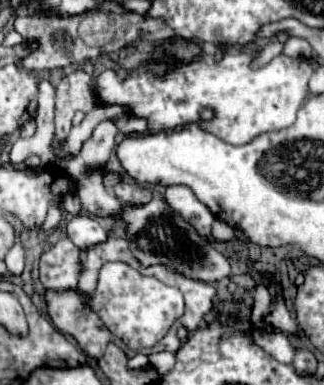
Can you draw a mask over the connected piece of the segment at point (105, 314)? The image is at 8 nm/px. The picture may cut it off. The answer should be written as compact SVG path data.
M110 262L100 270L98 290L90 306L100 314L110 332L122 338L130 350L152 348L184 312L184 300L178 288L164 286L156 278L140 276L140 272L122 262Z

